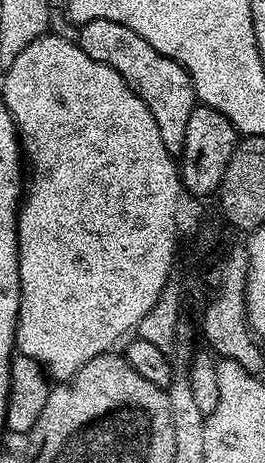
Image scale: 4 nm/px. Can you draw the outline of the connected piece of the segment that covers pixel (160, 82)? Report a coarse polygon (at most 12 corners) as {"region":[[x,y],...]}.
{"region":[[121,22],[78,25],[77,43],[149,106],[182,157],[197,107],[189,74]]}

